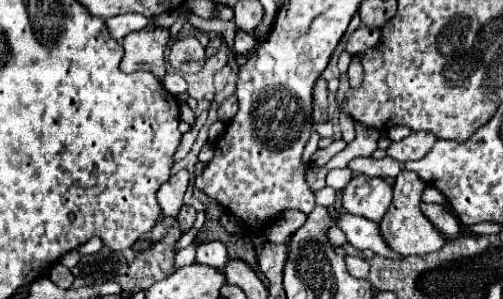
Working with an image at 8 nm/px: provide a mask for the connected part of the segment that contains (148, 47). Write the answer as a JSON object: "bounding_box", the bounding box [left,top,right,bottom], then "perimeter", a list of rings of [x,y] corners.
{"bounding_box":[121,27,169,81],"perimeter":[[[145,27],[143,31],[131,33],[123,39],[123,59],[121,59],[121,71],[133,73],[133,71],[149,71],[159,81],[165,77],[165,63],[163,63],[163,51],[169,43],[169,31],[163,27]]]}

